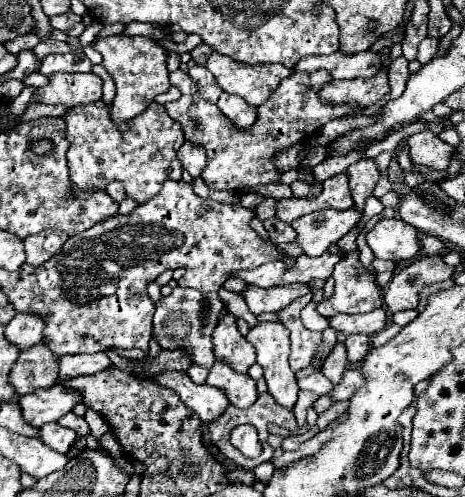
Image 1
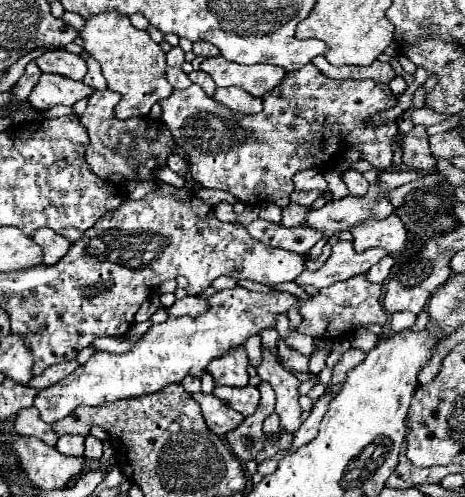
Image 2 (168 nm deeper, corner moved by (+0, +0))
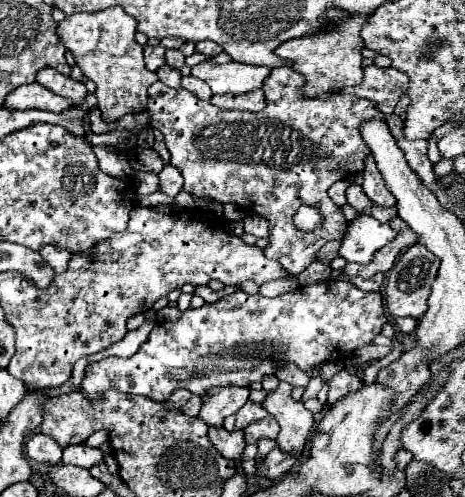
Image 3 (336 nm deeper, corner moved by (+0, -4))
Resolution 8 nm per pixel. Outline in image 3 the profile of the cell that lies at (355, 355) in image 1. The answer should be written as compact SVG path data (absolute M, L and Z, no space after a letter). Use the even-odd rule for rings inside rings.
M342 368L336 376L332 376L328 382L328 404L334 404L338 398L344 398L344 394L348 394L350 390L358 390L358 386L362 386L362 380L348 372L346 368Z

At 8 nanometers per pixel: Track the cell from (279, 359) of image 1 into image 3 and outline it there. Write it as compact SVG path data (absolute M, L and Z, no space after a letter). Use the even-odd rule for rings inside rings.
M280 382L278 388L266 396L264 408L274 414L280 424L278 446L288 454L300 454L314 424L314 414L292 398L292 386L288 382Z

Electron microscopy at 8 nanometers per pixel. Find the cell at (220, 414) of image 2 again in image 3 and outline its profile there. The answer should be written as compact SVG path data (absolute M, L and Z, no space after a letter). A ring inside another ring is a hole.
M210 426L210 432L208 432L208 438L210 442L216 446L216 450L220 450L222 456L230 458L230 460L238 460L242 450L244 450L244 432L242 430L224 430L222 426Z

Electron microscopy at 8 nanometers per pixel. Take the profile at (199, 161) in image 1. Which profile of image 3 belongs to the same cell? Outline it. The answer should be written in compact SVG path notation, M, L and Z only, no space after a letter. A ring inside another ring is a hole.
M166 164L164 170L158 174L158 178L160 178L160 190L162 190L164 194L172 196L172 198L174 198L174 196L182 190L182 186L184 186L184 182L182 182L182 172L180 172L176 166L172 166L172 164Z

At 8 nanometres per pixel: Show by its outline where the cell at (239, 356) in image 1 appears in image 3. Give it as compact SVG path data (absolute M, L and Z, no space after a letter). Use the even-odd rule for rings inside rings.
M220 386L210 388L206 392L202 410L198 418L202 418L208 426L222 426L224 418L238 412L250 396L250 390L244 386Z

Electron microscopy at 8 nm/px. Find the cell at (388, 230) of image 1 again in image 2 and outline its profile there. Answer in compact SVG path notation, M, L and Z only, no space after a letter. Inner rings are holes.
M396 214L384 220L368 218L366 222L362 222L362 226L354 226L352 236L352 246L356 252L378 246L388 250L388 254L400 254L406 246L406 228Z

